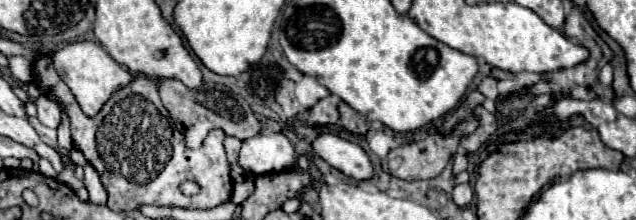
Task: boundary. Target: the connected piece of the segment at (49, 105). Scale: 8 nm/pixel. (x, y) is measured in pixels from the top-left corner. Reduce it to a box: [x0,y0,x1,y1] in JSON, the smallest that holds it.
[37,95,61,129]

